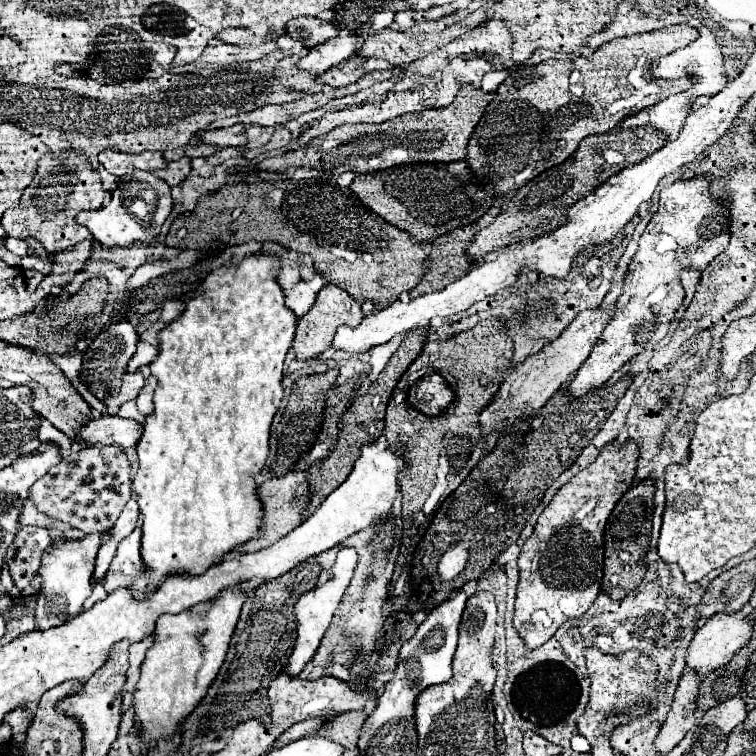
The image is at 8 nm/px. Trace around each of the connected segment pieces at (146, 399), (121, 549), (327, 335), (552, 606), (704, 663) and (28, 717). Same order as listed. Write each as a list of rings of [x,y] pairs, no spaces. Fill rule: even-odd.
[[[148,376],[148,378],[146,378],[146,386],[142,388],[142,392],[140,392],[138,398],[136,398],[138,412],[144,414],[144,416],[150,416],[150,412],[154,412],[154,404],[152,404],[154,390],[156,390],[156,380],[154,380],[152,376]]]
[[[138,524],[130,536],[126,536],[116,550],[116,556],[110,564],[110,570],[104,578],[104,588],[114,592],[116,588],[134,588],[136,598],[146,592],[148,570],[142,560],[142,526]]]
[[[326,284],[318,296],[316,296],[316,302],[314,306],[304,314],[300,316],[298,320],[298,328],[296,328],[296,336],[294,336],[294,342],[292,342],[292,348],[294,348],[294,358],[300,360],[300,362],[306,362],[310,358],[316,358],[318,354],[322,354],[324,350],[328,350],[332,346],[332,340],[334,340],[334,334],[340,326],[358,326],[362,320],[362,310],[360,310],[360,304],[348,294],[344,292],[342,288],[338,288],[336,284]]]
[[[608,444],[588,468],[562,486],[540,514],[532,536],[524,542],[518,556],[520,582],[514,628],[526,648],[538,648],[548,642],[566,620],[582,616],[596,600],[588,598],[588,578],[590,572],[592,576],[600,572],[602,580],[602,532],[614,504],[634,478],[636,460],[636,444]],[[620,474],[624,474],[626,480],[620,480]]]
[[[740,612],[736,614],[718,614],[710,618],[704,626],[698,628],[696,636],[692,638],[688,650],[686,650],[686,666],[694,670],[698,676],[706,676],[714,672],[716,668],[726,666],[726,662],[750,640],[752,622],[748,622]]]
[[[16,708],[16,710],[8,712],[8,714],[4,716],[4,720],[6,720],[8,724],[12,724],[12,730],[14,730],[14,732],[26,732],[28,726],[30,726],[30,722],[32,722],[32,714],[26,714],[22,708]]]

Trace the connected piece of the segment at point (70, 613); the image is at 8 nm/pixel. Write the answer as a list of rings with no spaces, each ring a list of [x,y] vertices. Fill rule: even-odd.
[[[88,534],[84,540],[64,540],[58,546],[52,546],[52,552],[42,556],[42,568],[38,570],[42,578],[40,596],[36,596],[36,626],[38,630],[64,624],[82,612],[84,600],[92,594],[92,576],[96,552],[100,548],[102,534]]]

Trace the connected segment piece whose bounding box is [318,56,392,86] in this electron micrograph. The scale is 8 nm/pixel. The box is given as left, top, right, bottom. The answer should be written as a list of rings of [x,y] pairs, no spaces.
[[[352,56],[344,66],[340,68],[330,68],[328,72],[324,72],[318,82],[322,84],[330,84],[330,86],[346,86],[346,84],[352,84],[356,82],[360,76],[368,74],[370,70],[380,70],[380,68],[392,68],[388,62],[384,60],[362,60],[362,58],[356,58]]]

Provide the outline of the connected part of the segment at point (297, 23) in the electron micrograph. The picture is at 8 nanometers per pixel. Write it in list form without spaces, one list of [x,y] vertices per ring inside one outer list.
[[[298,16],[286,24],[286,34],[294,40],[300,40],[306,48],[312,48],[312,46],[318,46],[318,44],[338,36],[338,28],[320,18]]]

